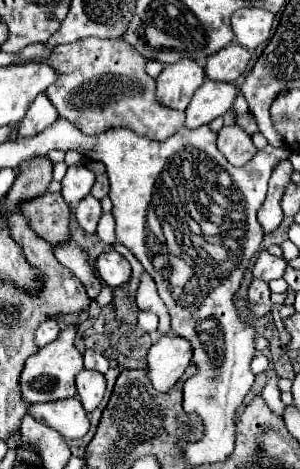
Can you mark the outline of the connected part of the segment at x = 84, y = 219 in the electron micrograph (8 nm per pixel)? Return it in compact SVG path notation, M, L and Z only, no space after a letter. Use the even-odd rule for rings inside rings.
M88 195L76 205L76 219L78 219L80 227L88 233L96 231L100 217L102 217L102 207L100 207L100 201L96 197Z

